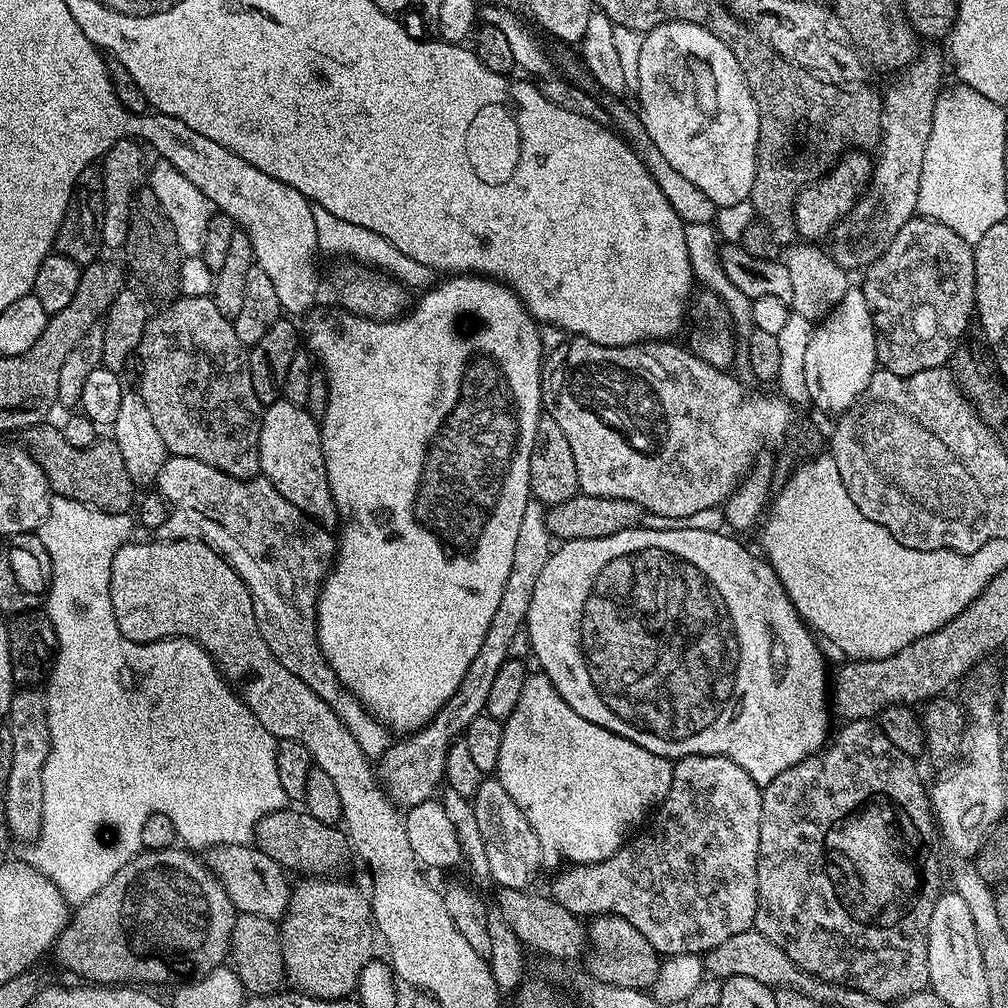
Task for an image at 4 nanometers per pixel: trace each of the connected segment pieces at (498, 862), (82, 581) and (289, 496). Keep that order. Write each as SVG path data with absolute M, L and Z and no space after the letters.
M485 778L472 800L472 809L478 822L478 834L482 834L482 846L486 850L488 876L496 879L496 886L500 888L531 887L536 880L536 871L542 868L539 839L502 782L497 778Z
M53 495L50 502L48 517L38 529L43 546L49 551L52 563L52 578L46 593L46 611L56 631L56 655L47 677L46 699L48 701L48 725L50 726L50 754L46 758L46 766L42 770L42 824L35 837L36 849L26 860L38 869L64 895L69 906L85 904L126 862L139 856L142 847L142 826L154 814L166 814L174 824L177 837L192 850L207 850L223 844L252 844L256 834L256 823L266 814L274 814L278 810L289 807L290 801L286 791L282 790L281 779L278 778L275 761L277 739L254 718L250 706L243 695L222 675L212 655L197 640L169 638L156 640L152 644L139 644L118 630L116 619L112 613L110 602L110 570L114 554L123 544L129 543L134 520L127 512L103 512L91 508L89 504L74 502L65 496Z
M281 399L264 408L260 431L260 471L263 479L269 480L274 490L278 490L278 494L290 502L290 506L298 506L302 514L325 526L337 523L336 503L330 494L330 482L322 454L320 426L307 407Z

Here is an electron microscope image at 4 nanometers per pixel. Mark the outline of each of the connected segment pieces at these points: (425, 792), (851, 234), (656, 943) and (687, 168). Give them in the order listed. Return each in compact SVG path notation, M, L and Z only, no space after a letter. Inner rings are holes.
M529 499L526 514L522 514L522 527L518 529L518 543L514 545L514 562L510 565L510 574L506 577L506 586L502 589L502 598L498 601L498 611L486 629L486 638L482 638L482 650L478 650L462 686L454 690L452 697L434 714L434 718L419 732L405 735L393 743L378 760L378 779L388 794L389 800L401 809L407 810L437 795L436 787L445 783L444 771L446 758L454 740L461 739L464 731L486 709L486 698L490 698L490 689L498 670L509 659L508 651L514 634L518 634L528 622L530 602L534 598L534 586L538 582L542 569L554 551L554 537L548 530L547 511L539 500Z
M921 51L911 64L899 73L896 84L892 84L882 96L880 106L880 142L874 152L872 174L860 195L856 197L852 209L844 215L832 229L829 242L826 245L827 253L836 261L838 267L845 270L859 268L865 270L890 246L894 236L906 224L907 220L915 217L918 212L918 190L922 178L922 158L926 150L926 142L930 138L932 119L936 102L941 95L940 79L944 76L946 60L936 52Z
M682 756L673 763L672 770L678 770L678 784L680 784L680 794L682 794L682 804L678 806L680 810L676 812L674 826L664 828L664 832L658 832L658 840L640 840L633 835L634 842L632 854L622 854L618 849L612 857L616 860L616 866L608 866L608 872L587 872L583 866L574 866L574 874L566 875L563 870L557 871L556 881L552 884L550 896L566 910L579 918L595 918L598 916L621 916L638 930L638 934L646 934L646 942L654 946L654 950L660 953L661 957L670 956L694 956L697 954L707 954L714 946L722 946L726 938L734 938L734 934L742 934L749 931L756 923L756 907L758 906L758 858L760 857L760 819L762 818L762 791L761 785L750 778L742 766L738 766L728 756Z
M667 20L650 29L638 59L636 92L646 134L682 178L694 182L717 209L751 197L760 115L738 58L720 39L685 20Z

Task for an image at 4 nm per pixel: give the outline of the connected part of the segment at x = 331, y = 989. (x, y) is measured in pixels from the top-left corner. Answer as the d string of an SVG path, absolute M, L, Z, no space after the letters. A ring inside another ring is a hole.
M304 878L299 882L300 885L291 889L291 900L289 902L288 911L284 913L283 919L279 921L280 945L282 946L282 958L284 959L284 975L287 983L291 985L295 991L303 992L305 996L315 996L317 1000L343 1000L351 997L357 991L360 975L362 970L373 959L372 947L375 946L376 940L378 944L378 929L372 918L372 901L369 893L364 892L360 888L355 888L352 884L343 884L342 881L336 880L340 878Z

